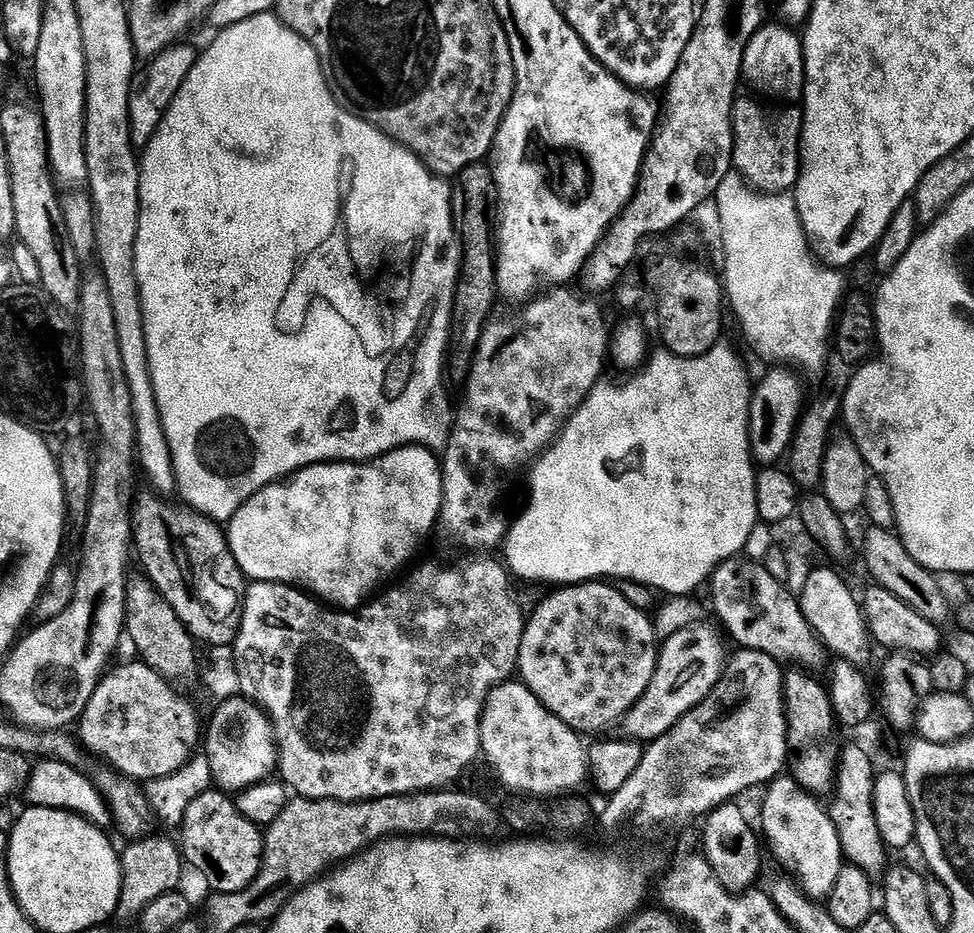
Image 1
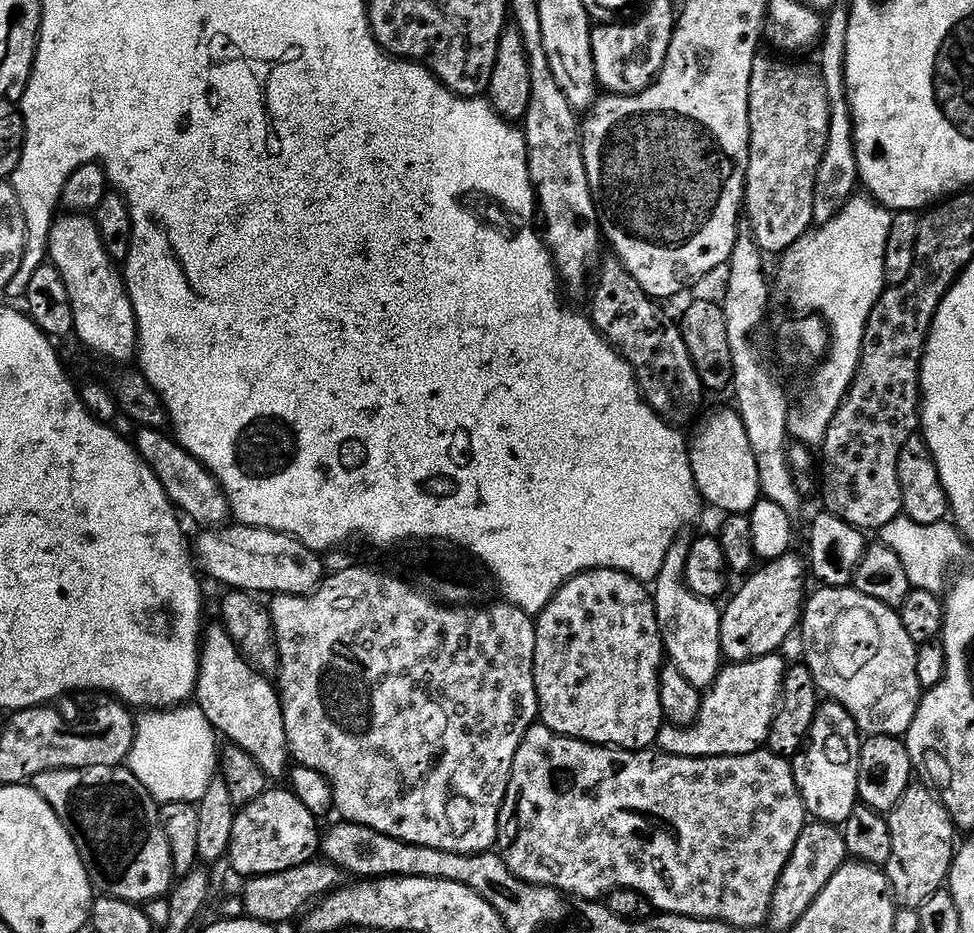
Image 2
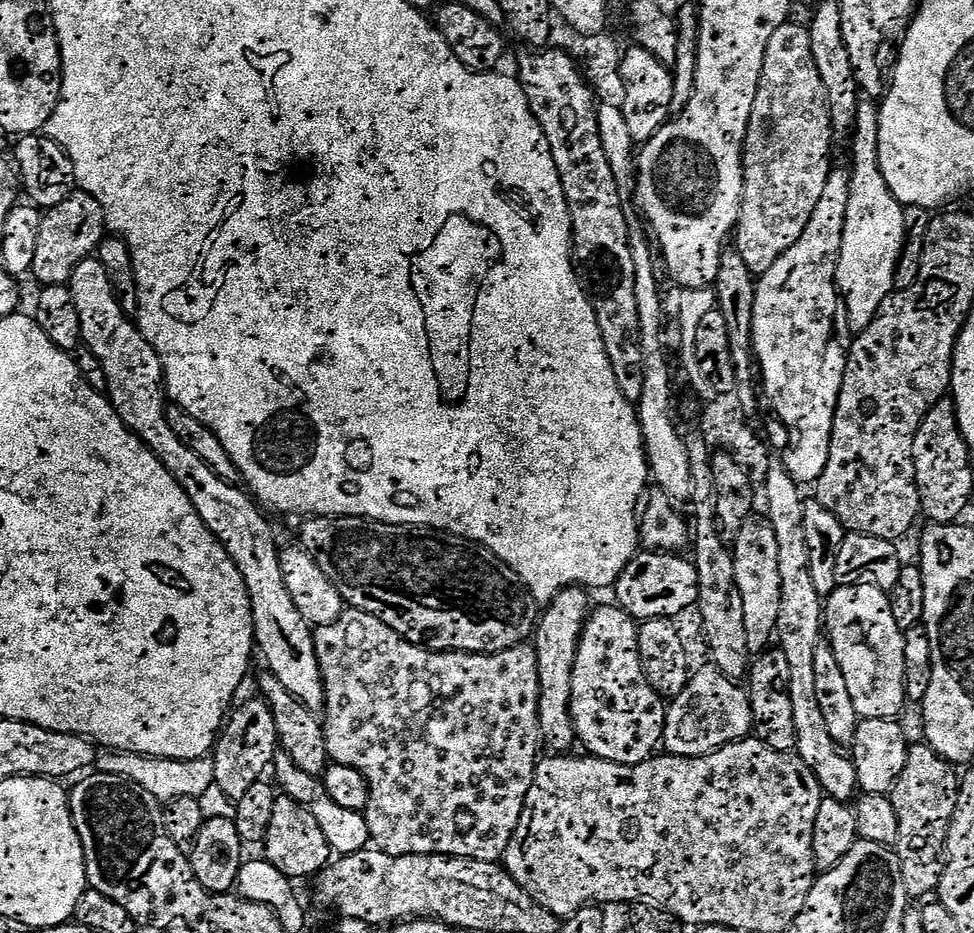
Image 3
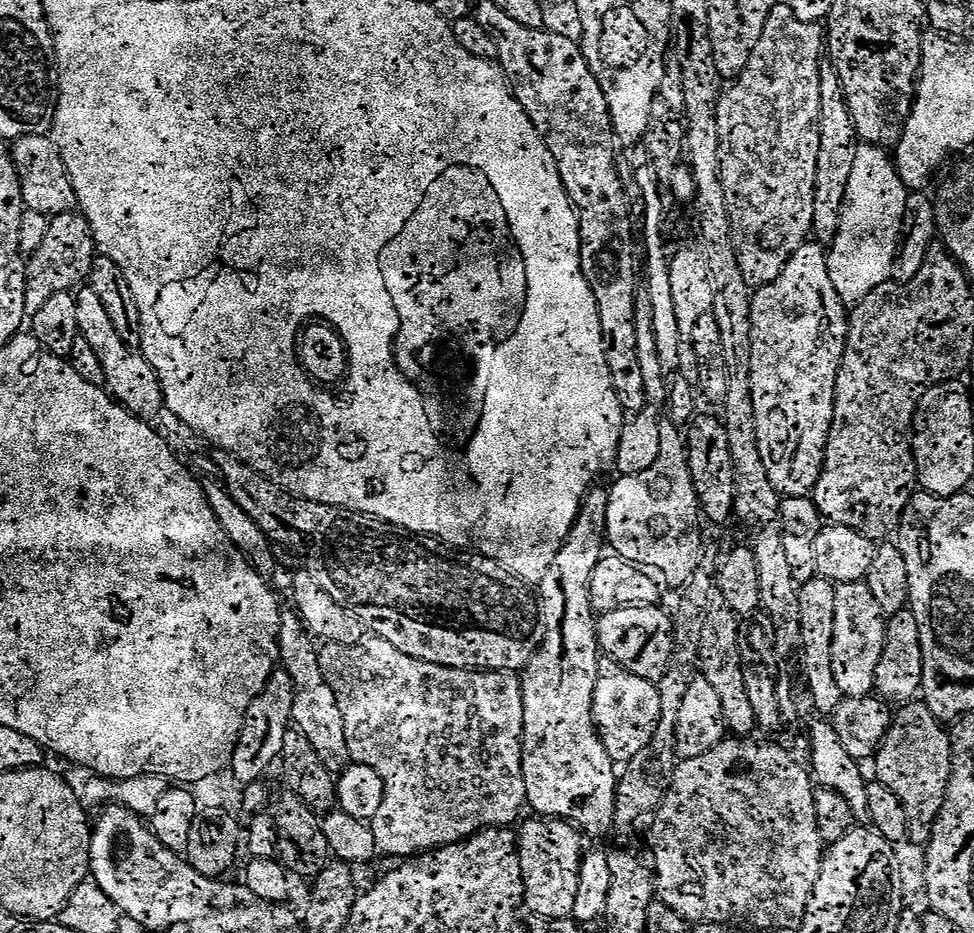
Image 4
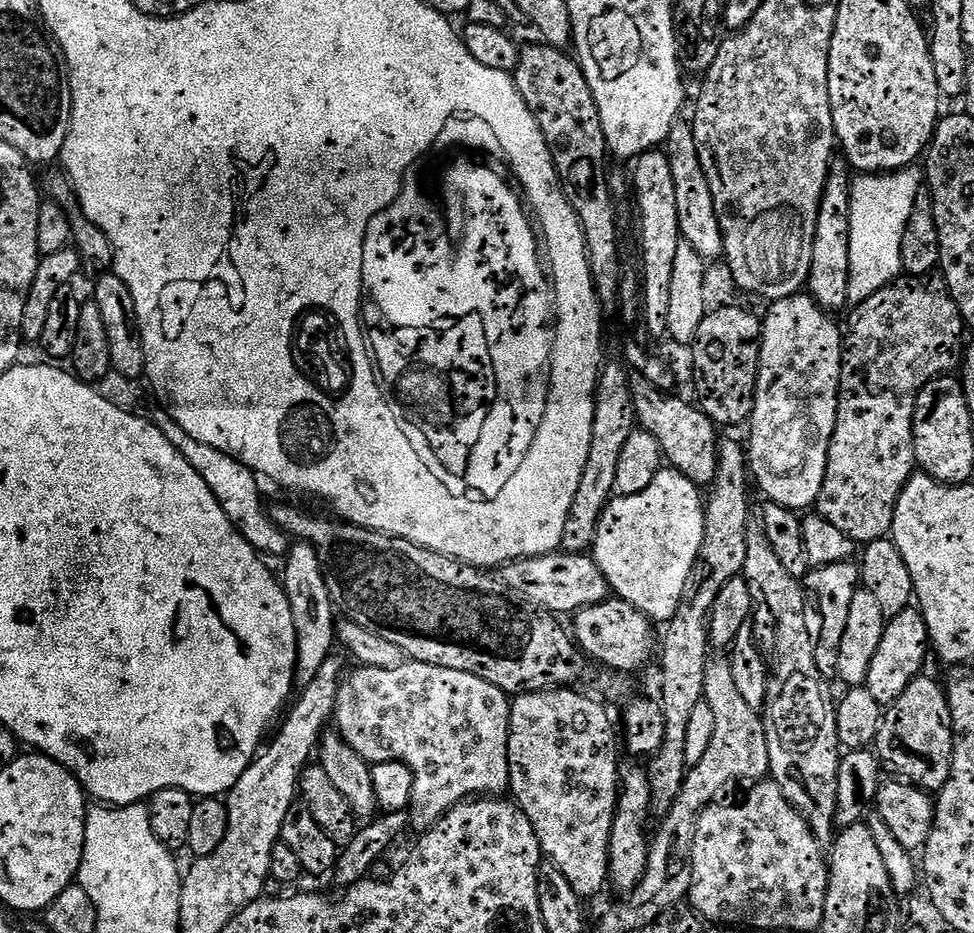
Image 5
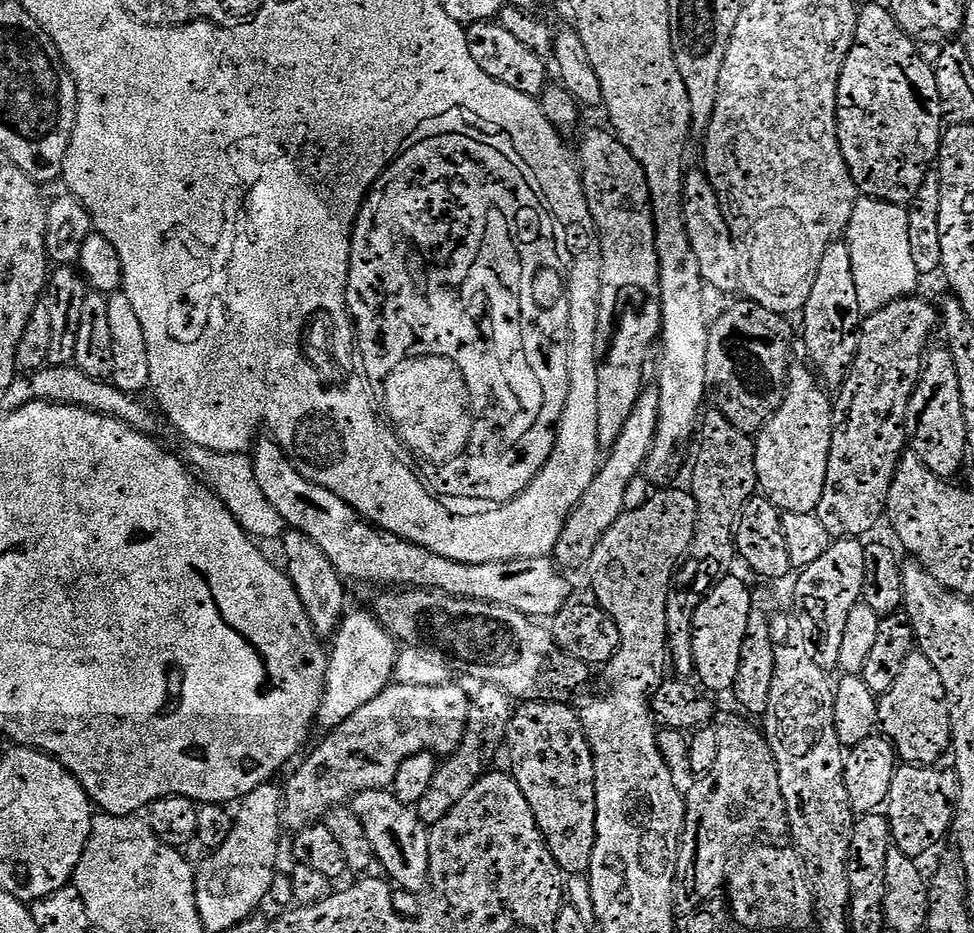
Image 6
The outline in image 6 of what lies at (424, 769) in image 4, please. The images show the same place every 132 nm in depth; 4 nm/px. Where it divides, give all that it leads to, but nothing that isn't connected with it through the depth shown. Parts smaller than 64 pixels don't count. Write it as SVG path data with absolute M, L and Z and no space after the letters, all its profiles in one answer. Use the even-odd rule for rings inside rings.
M395 682L389 684L376 698L366 702L366 706L350 714L350 718L346 718L342 726L331 729L325 735L328 737L308 757L305 755L295 765L296 773L282 784L283 827L292 828L291 830L307 828L309 824L323 821L333 804L351 801L358 792L375 788L391 789L396 768L406 762L406 758L420 752L430 752L440 758L448 756L458 747L467 728L469 701L469 693L464 693L456 682L438 686L402 686Z

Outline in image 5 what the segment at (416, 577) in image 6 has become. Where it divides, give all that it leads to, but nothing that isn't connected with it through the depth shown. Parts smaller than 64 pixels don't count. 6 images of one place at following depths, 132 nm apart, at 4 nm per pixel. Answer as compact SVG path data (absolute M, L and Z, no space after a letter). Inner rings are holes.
M563 550L549 552L547 556L531 556L525 560L512 560L499 569L498 575L510 590L522 598L534 602L553 614L575 614L592 604L609 599L608 583L600 573L600 567L588 554L569 554Z

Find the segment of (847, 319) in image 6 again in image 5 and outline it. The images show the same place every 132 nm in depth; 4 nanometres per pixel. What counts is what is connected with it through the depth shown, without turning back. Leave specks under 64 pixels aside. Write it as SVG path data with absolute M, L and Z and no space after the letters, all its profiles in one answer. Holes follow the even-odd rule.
M843 158L833 159L822 202L818 206L818 222L814 230L814 254L810 258L807 291L821 308L836 314L839 308L849 307L850 294L850 165Z

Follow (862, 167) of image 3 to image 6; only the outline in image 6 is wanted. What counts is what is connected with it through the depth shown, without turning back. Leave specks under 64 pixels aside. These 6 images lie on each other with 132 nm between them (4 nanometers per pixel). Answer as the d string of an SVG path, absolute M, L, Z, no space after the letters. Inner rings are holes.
M871 198L857 199L854 214L848 223L846 243L850 250L850 262L854 262L854 287L858 289L861 313L877 312L882 310L882 306L890 306L890 302L900 300L903 296L911 296L917 291L922 275L918 267L914 266L913 255L910 254L909 229L908 208L905 205Z

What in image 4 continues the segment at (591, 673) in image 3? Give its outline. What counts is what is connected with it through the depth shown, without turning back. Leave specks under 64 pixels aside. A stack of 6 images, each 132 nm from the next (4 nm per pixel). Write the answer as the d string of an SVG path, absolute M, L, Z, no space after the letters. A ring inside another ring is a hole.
M625 675L624 689L620 696L612 696L609 700L597 699L596 726L610 754L610 758L617 764L628 764L635 756L640 756L651 749L652 740L662 718L662 698L659 687L655 683L643 680L637 676Z

